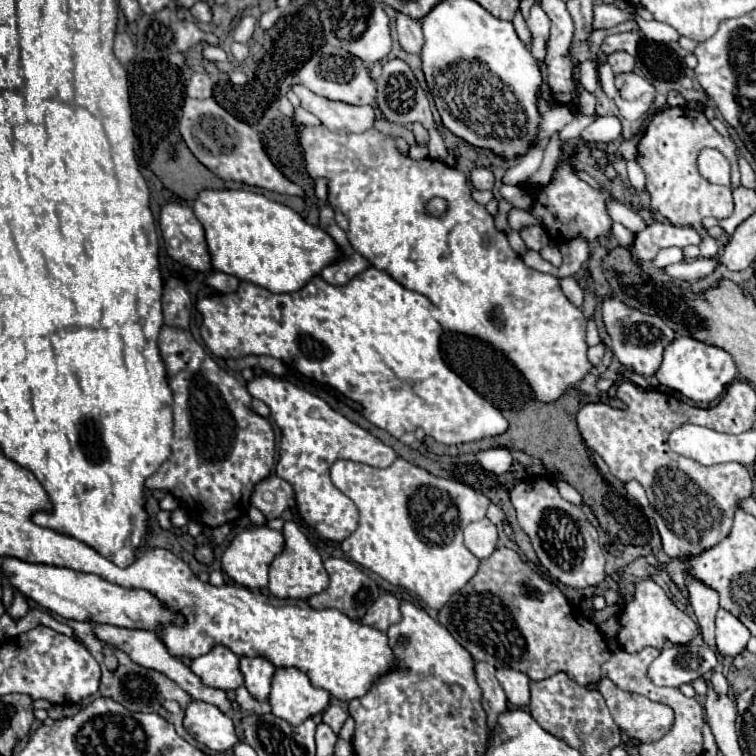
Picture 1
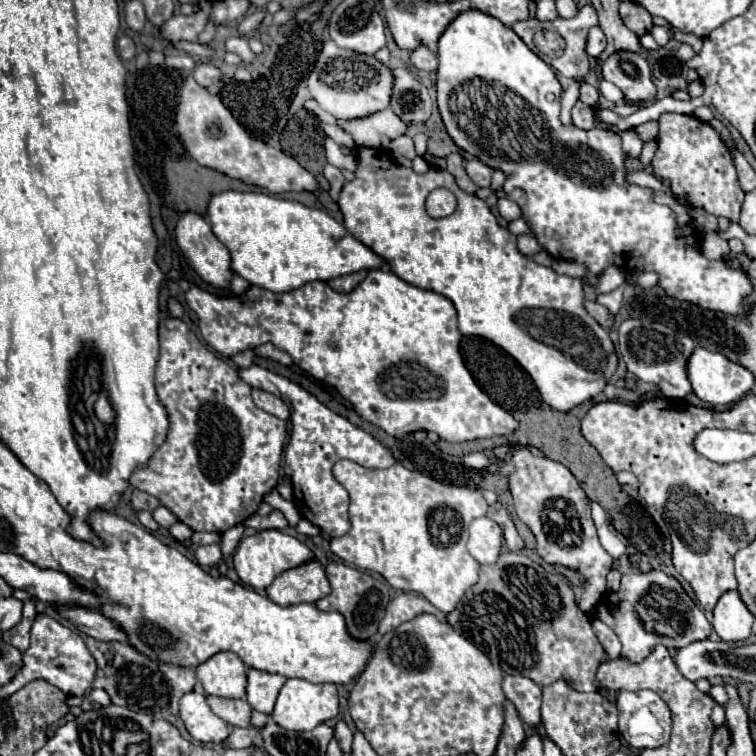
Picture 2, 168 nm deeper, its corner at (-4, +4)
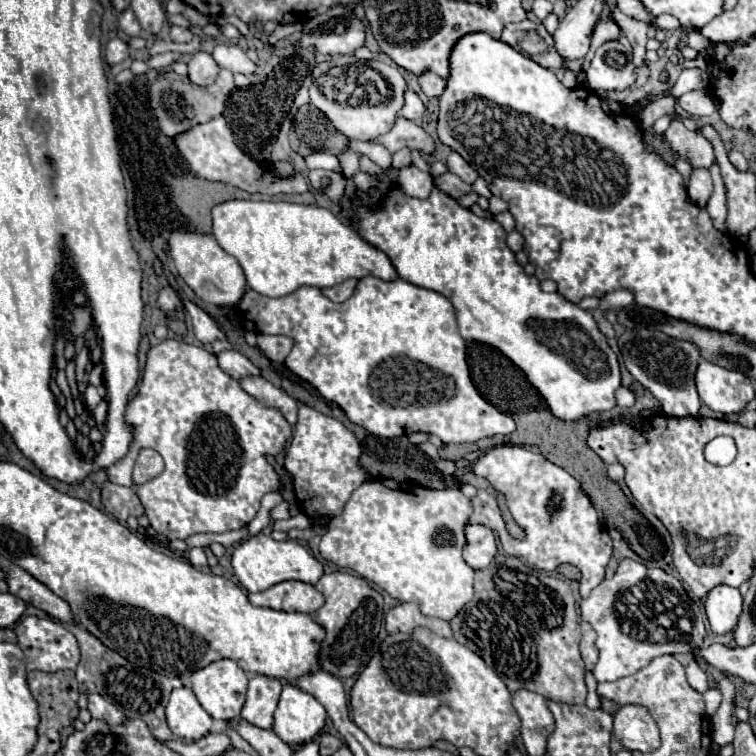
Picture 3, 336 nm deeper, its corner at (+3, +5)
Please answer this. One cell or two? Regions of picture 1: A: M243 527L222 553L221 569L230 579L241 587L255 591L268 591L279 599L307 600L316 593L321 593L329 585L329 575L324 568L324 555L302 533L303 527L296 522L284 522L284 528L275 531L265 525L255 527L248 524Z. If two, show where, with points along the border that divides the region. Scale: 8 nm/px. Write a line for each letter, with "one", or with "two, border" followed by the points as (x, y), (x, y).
A: two, border (281, 531), (283, 547), (269, 564), (267, 589)

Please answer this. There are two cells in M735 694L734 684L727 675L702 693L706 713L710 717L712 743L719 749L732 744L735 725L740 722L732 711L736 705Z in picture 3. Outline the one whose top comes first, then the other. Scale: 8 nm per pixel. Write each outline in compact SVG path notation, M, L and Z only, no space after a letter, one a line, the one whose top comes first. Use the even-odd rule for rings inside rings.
M724 675L724 678L717 683L723 700L717 709L717 713L710 717L711 739L719 749L727 744L732 744L734 740L734 731L739 719L733 715L733 706L736 705L735 688L730 677Z
M711 685L705 693L702 693L707 716L712 717L723 700L723 696L717 685Z

